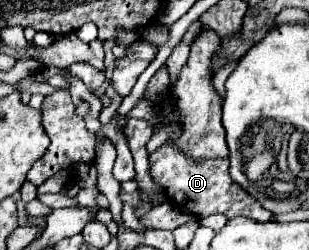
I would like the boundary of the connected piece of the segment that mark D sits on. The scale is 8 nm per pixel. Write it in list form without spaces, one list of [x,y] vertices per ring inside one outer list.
[[[160,146],[150,154],[150,174],[164,188],[168,200],[176,204],[182,212],[188,212],[196,218],[210,216],[216,212],[232,216],[246,216],[258,222],[272,220],[272,214],[264,210],[248,192],[244,192],[228,174],[228,160],[186,160],[184,154],[176,148]]]

